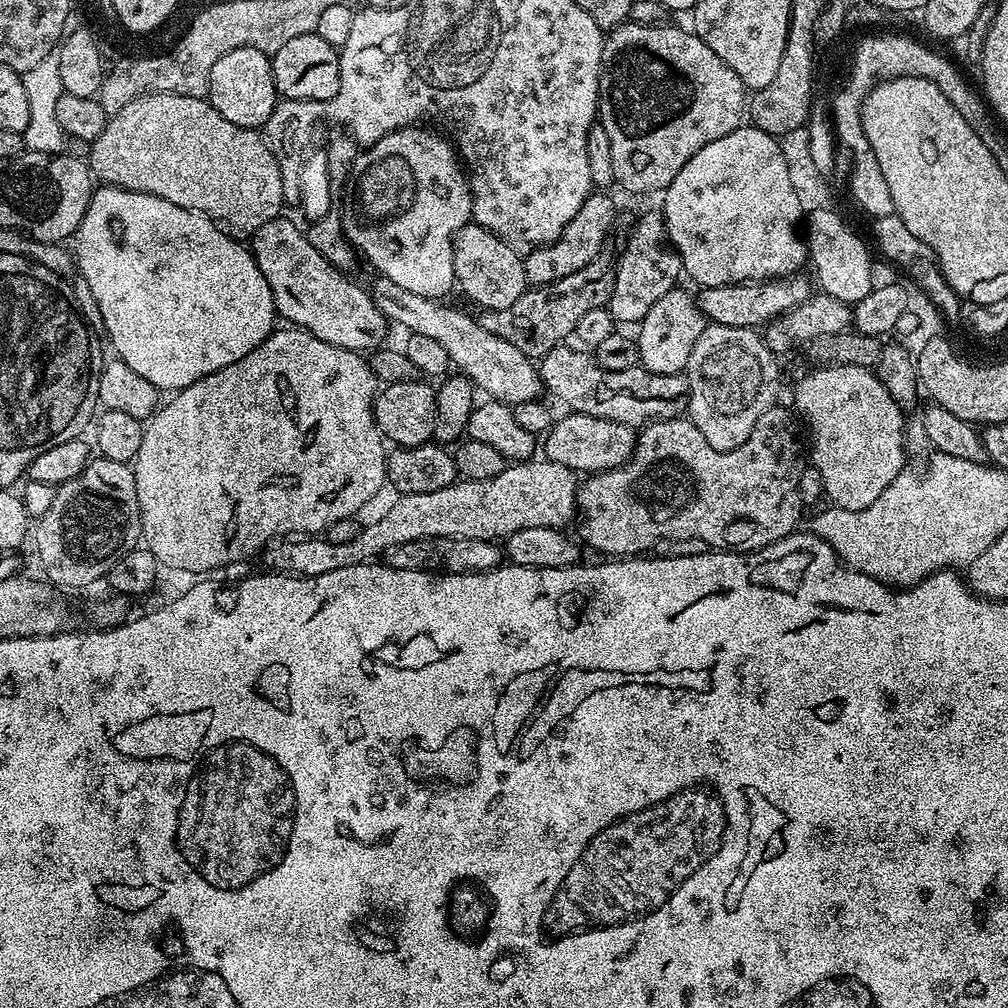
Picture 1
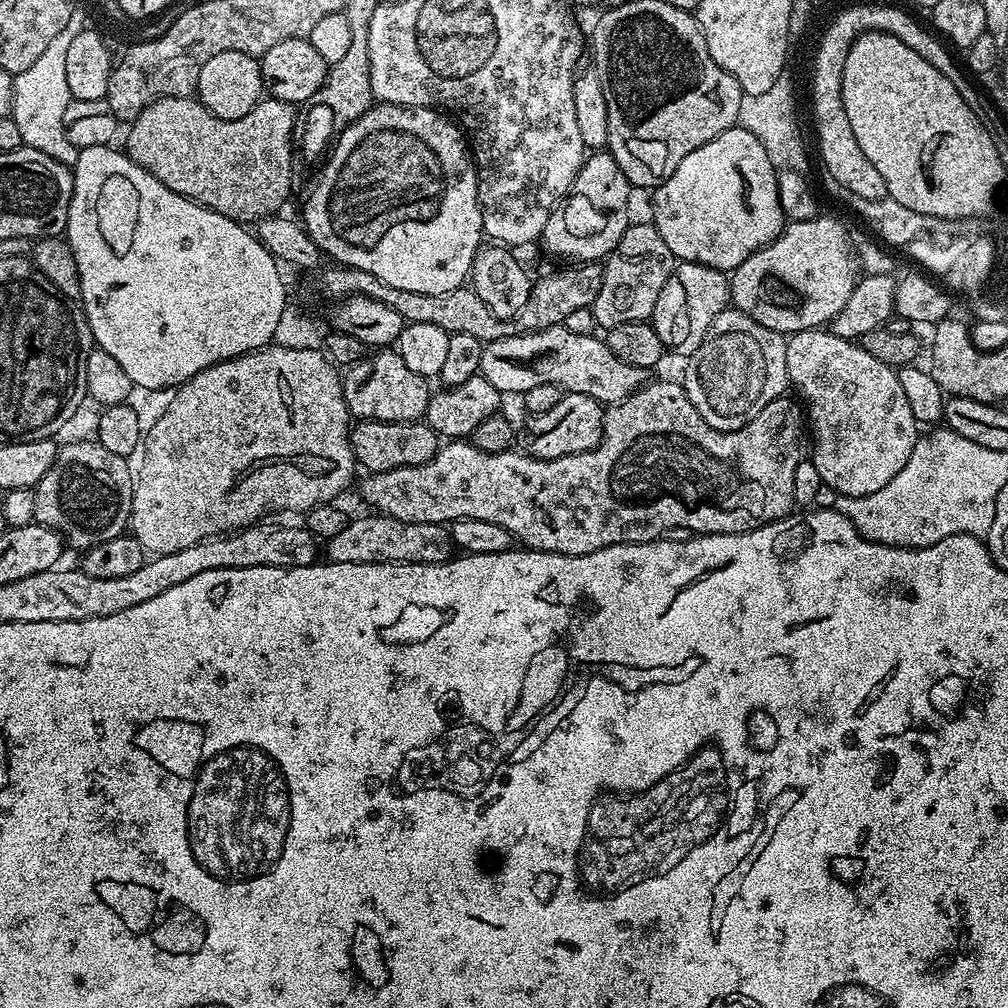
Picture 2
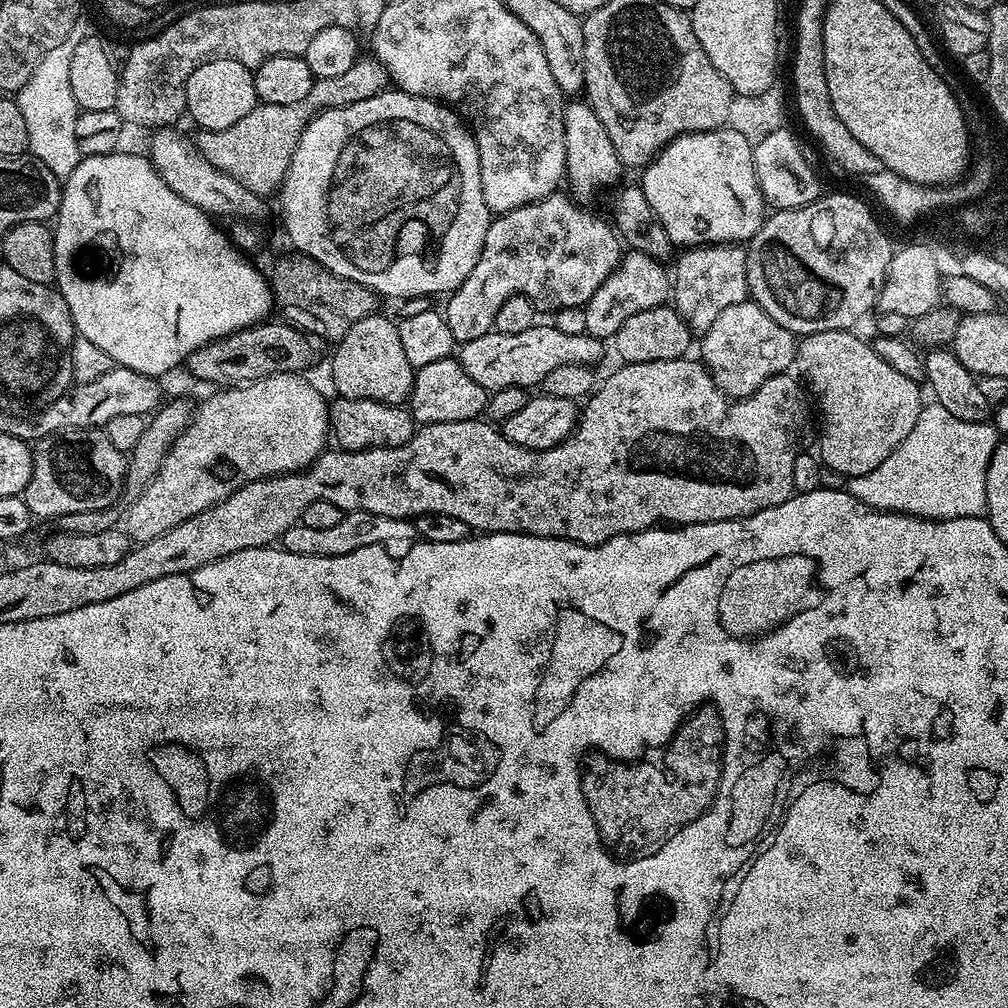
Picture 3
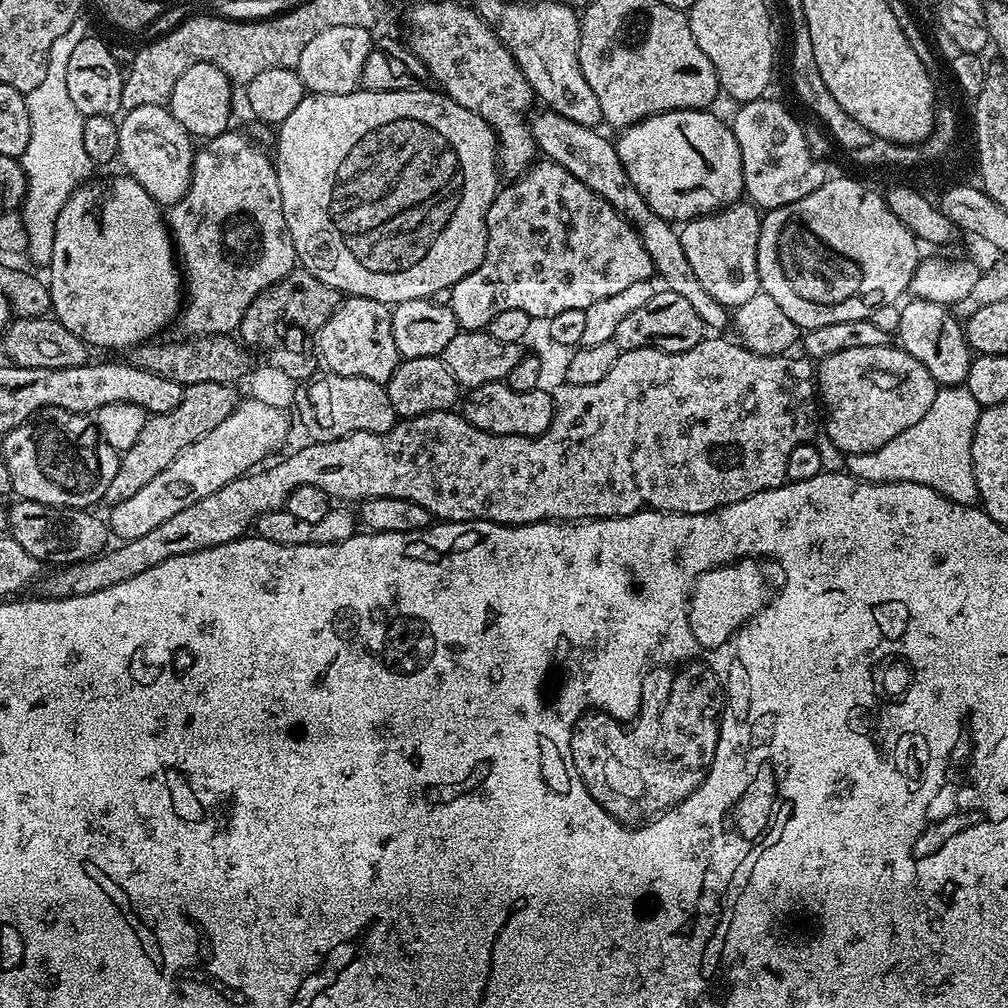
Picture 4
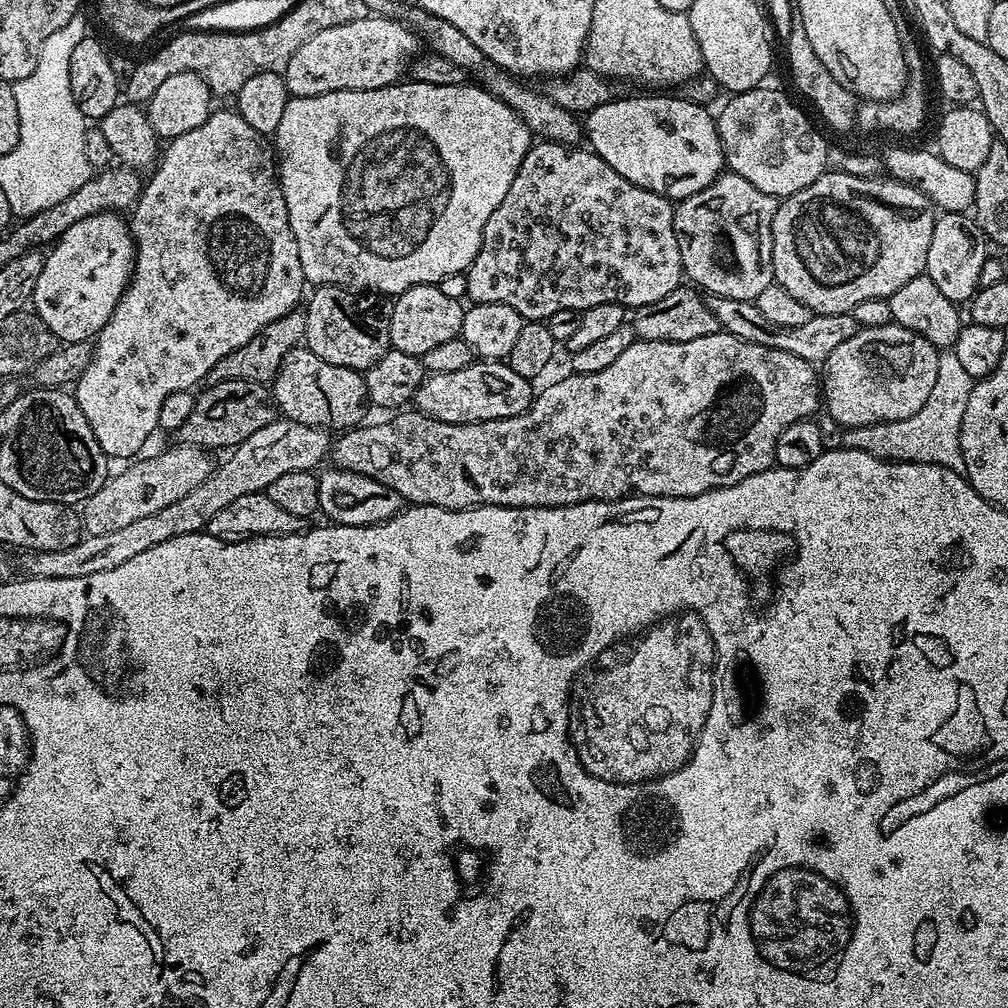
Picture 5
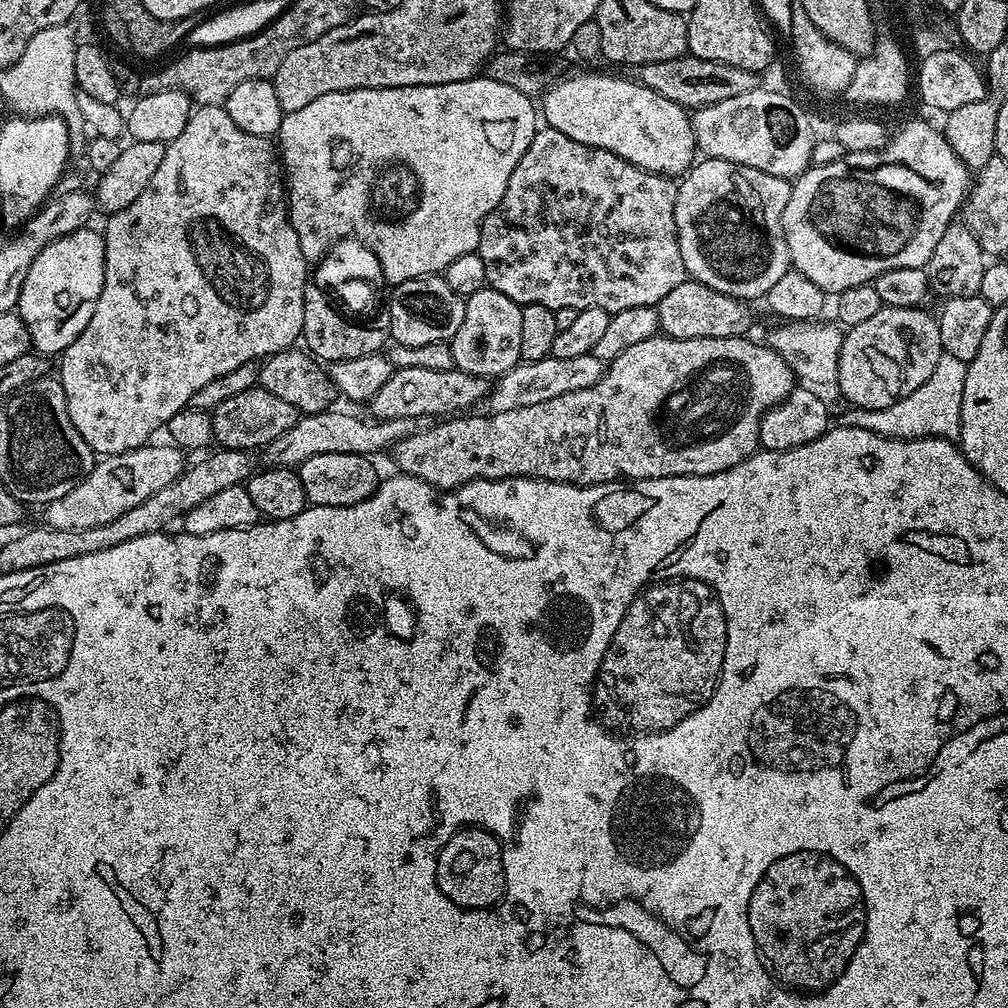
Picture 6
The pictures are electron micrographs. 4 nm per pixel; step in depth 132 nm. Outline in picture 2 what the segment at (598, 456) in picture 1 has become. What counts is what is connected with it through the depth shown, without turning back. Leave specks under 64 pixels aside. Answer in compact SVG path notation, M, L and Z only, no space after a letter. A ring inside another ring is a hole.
M567 393L550 410L527 417L524 429L521 427L518 432L519 447L525 456L533 456L539 460L566 458L570 454L582 454L586 450L594 450L600 445L600 439L604 436L605 411L605 405L599 404L586 394Z

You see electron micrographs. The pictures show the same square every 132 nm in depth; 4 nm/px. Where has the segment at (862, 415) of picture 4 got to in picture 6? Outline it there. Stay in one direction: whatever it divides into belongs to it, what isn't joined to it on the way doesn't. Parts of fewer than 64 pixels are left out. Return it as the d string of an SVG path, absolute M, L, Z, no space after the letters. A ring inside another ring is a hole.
M885 307L874 314L874 318L861 322L859 326L844 332L842 350L838 358L838 374L835 387L839 395L849 401L853 408L869 408L881 410L891 406L899 399L906 398L906 394L913 394L934 372L941 355L945 353L942 346L940 322L923 307L919 308L890 308Z

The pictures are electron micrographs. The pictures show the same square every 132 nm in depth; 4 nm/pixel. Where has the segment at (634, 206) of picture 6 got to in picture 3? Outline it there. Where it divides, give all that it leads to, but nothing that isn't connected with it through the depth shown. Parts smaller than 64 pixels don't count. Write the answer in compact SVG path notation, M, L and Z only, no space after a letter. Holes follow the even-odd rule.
M557 190L546 198L535 200L526 206L518 206L509 212L499 213L499 215L489 223L488 229L486 230L486 242L482 246L482 254L478 258L474 270L470 270L468 277L457 286L455 292L447 297L448 305L442 308L444 321L450 326L450 334L457 345L465 344L466 342L474 342L474 338L482 338L482 334L493 331L496 323L496 315L498 314L498 310L502 307L502 302L506 302L506 298L510 298L511 296L525 296L526 298L530 298L533 304L537 306L543 306L543 304L545 304L550 310L557 310L564 307L583 308L584 305L588 303L588 299L596 293L598 286L602 286L602 282L606 282L606 278L610 278L610 274L620 264L622 241L620 237L617 236L615 227L613 227L605 217L604 221L602 217L595 216L592 212L587 212L587 210L584 209L587 207L581 206L571 195L565 194L565 196L563 196L562 193L563 191Z

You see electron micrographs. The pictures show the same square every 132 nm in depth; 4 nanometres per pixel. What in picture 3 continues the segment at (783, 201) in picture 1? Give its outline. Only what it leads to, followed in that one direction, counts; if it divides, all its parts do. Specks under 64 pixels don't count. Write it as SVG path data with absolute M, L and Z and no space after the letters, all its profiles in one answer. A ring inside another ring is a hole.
M729 126L709 132L687 132L669 142L643 169L644 177L638 180L639 187L644 189L646 202L650 202L662 230L666 230L673 245L681 249L705 244L743 245L764 225L766 201L754 170L753 147L753 141Z

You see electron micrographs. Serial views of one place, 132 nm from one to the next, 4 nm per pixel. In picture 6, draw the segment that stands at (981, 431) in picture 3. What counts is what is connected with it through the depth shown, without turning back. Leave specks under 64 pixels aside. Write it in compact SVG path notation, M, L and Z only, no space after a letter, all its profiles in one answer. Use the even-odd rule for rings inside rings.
M944 353L930 378L913 394L899 399L891 406L881 410L853 408L840 416L839 427L870 430L870 434L882 434L895 440L913 440L923 436L943 436L953 442L960 439L960 415L962 414L962 386L966 386L967 363L953 355Z

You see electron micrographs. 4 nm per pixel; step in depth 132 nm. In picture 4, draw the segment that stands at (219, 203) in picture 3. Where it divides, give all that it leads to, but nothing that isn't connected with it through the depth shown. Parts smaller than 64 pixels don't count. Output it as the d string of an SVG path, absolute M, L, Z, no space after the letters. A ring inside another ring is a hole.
M162 104L129 108L119 117L118 123L118 160L124 163L123 171L135 178L138 186L142 186L157 204L171 206L179 202L192 184L193 137L178 126L178 118Z

